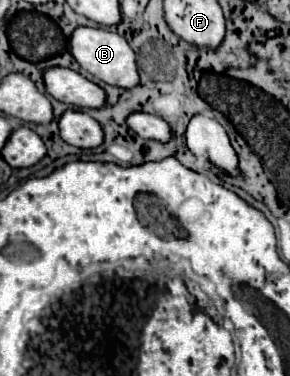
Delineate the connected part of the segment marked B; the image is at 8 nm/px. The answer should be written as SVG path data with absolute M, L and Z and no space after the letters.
M80 26L74 30L72 40L70 40L70 52L76 58L76 62L90 72L94 78L110 84L110 86L118 86L118 88L134 88L140 82L138 76L138 68L136 68L136 58L134 58L134 50L128 46L128 42L110 30L104 28L86 28Z

